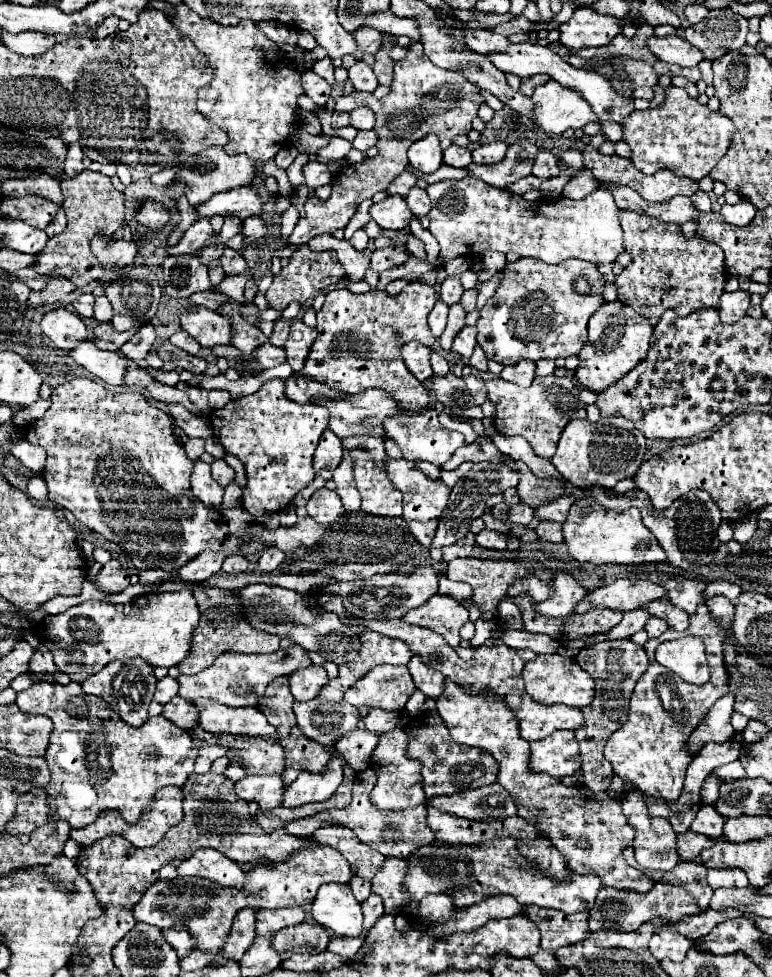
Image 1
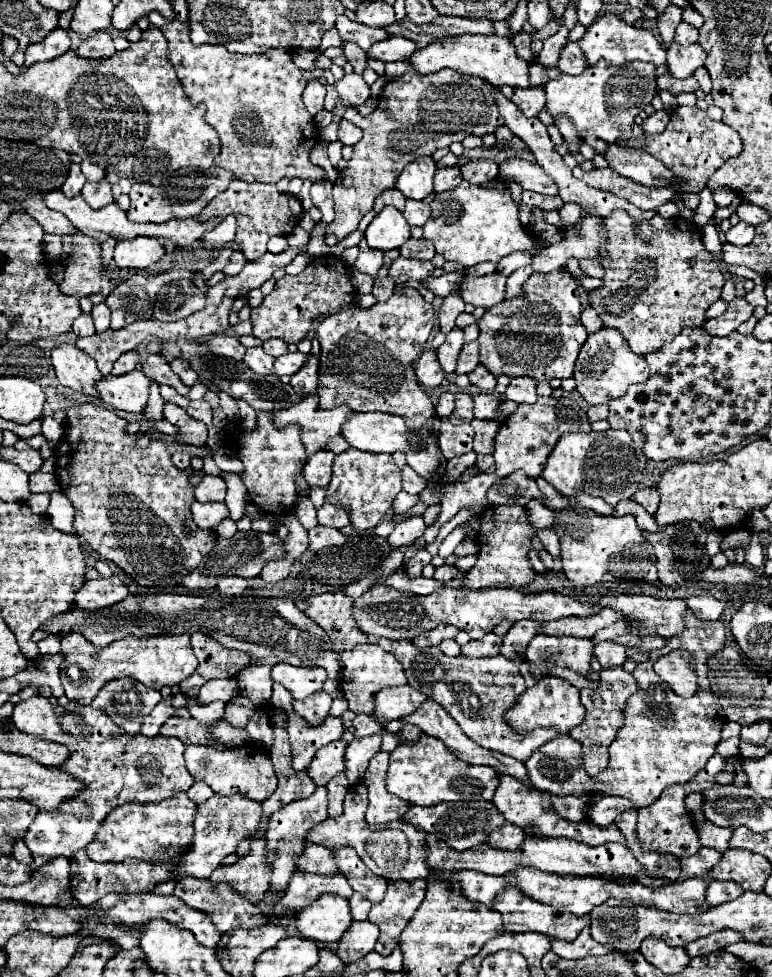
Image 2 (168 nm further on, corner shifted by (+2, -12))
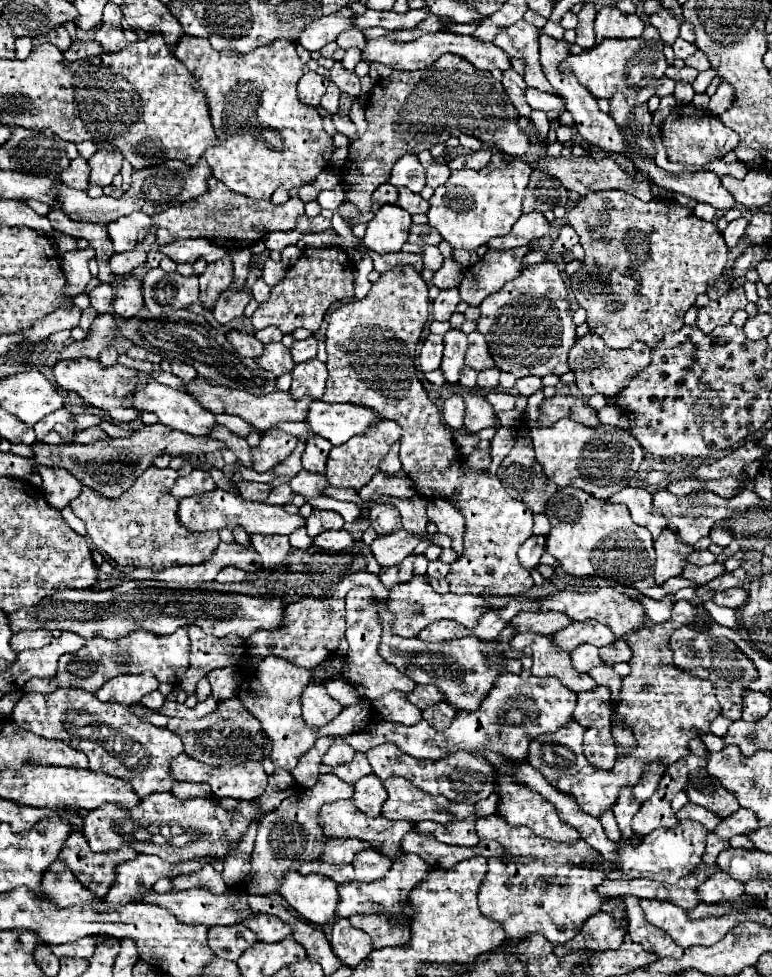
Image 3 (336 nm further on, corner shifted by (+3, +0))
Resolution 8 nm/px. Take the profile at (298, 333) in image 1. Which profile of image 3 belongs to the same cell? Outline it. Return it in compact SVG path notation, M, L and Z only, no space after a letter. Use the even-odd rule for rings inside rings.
M310 359L306 363L298 363L292 371L290 395L294 397L294 401L298 401L304 395L312 399L322 399L326 377L328 377L328 371L322 361Z

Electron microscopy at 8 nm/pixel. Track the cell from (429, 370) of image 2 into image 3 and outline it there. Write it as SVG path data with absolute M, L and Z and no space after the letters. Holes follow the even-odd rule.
M428 335L420 349L420 369L424 373L440 369L442 361L442 349L444 349L444 337L442 335Z

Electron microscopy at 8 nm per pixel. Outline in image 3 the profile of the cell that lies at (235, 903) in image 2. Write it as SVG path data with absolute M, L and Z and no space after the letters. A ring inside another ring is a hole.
M254 915L246 919L244 925L248 929L254 929L254 933L258 933L258 941L266 941L266 943L276 943L292 935L292 929L284 921L272 915Z

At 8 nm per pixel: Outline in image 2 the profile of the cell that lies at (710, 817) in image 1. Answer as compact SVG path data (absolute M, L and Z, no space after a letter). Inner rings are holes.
M703 819L703 825L699 825L697 829L697 837L701 841L701 847L709 847L709 849L717 849L717 851L725 851L731 839L731 829L723 829L717 825L711 825L707 819Z

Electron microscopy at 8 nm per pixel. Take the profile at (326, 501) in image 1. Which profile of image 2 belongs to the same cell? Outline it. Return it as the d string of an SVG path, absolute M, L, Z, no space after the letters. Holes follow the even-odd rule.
M315 525L311 531L309 531L309 549L311 551L319 551L323 547L329 547L329 545L343 545L345 543L345 537L339 529L327 529L323 525Z

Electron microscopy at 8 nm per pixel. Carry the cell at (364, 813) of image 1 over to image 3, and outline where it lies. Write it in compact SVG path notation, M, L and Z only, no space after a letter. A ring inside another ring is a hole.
M352 799L324 805L320 811L320 825L328 837L340 837L340 839L354 839L356 837L356 839L364 839L372 845L378 845L378 847L382 847L380 853L394 859L394 861L402 857L400 839L414 827L414 825L410 825L410 821L390 821L390 819L384 819L382 815L370 819L352 805ZM396 853L398 853L398 857L396 857Z

